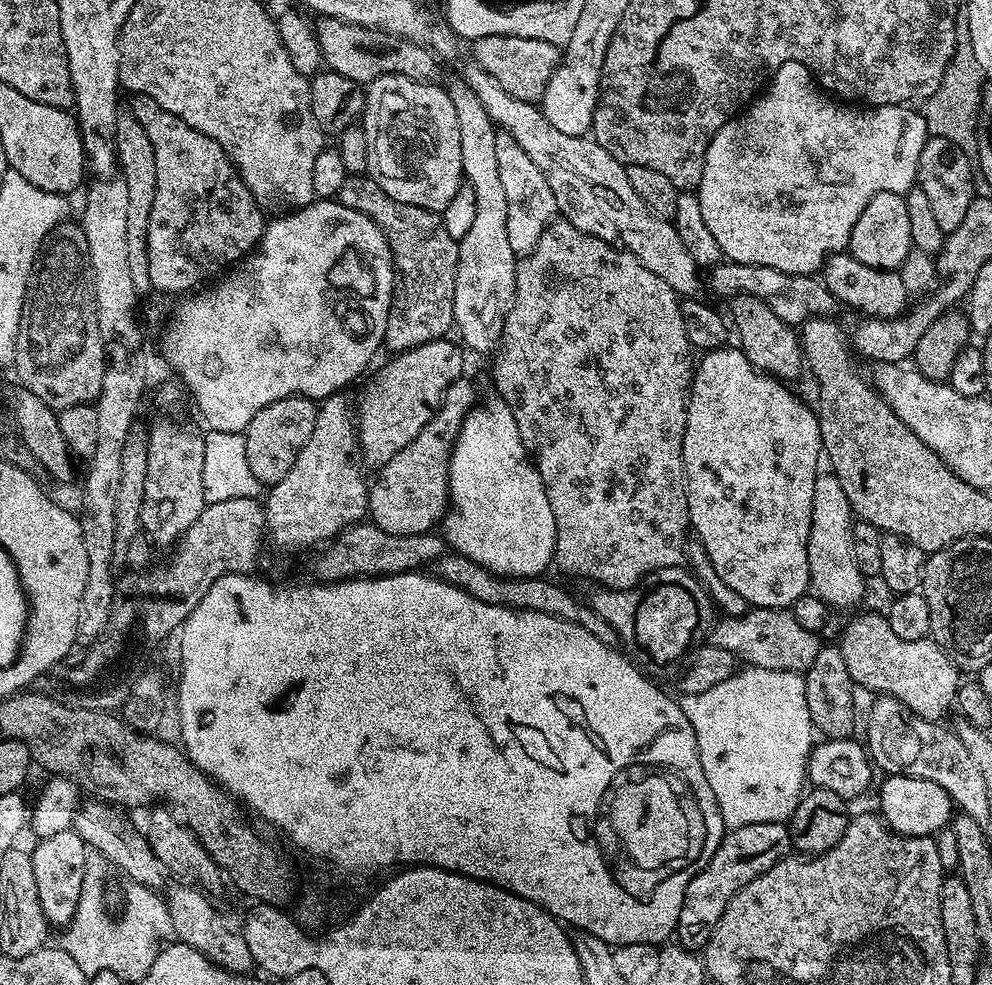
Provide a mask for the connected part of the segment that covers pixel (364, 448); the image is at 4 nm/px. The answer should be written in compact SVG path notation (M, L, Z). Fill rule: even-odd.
M431 340L422 346L411 348L408 352L393 355L392 361L365 386L364 393L360 396L360 408L358 404L358 452L362 460L364 456L363 463L369 469L372 467L372 470L378 470L386 462L390 462L390 458L394 458L394 454L398 454L402 446L410 446L410 442L418 438L418 430L422 430L422 426L426 426L426 422L434 418L448 387L461 379L463 372L460 371L464 368L466 352L453 340Z

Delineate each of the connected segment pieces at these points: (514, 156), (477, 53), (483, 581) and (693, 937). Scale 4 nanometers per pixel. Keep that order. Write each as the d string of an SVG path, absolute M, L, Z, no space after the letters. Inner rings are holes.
M507 130L497 131L496 149L498 150L498 175L502 177L502 187L506 193L506 238L510 241L510 250L514 250L517 257L523 258L534 250L534 246L538 246L538 238L542 238L548 225L557 219L556 199L550 190L550 182L546 182L542 170L538 170L538 166L530 162L530 154L526 154L526 150L522 150L518 142L514 142L514 138Z
M490 34L486 38L471 41L470 48L471 59L482 66L482 70L486 70L486 74L490 74L490 78L494 78L494 82L498 82L502 90L506 90L506 94L527 104L543 101L546 86L559 66L562 55L561 49L550 42L502 34Z
M455 554L439 556L431 564L430 568L438 579L444 580L450 586L458 586L458 590L470 594L470 598L478 598L478 602L486 602L490 606L524 608L527 612L541 612L542 614L550 614L551 616L561 616L564 620L569 620L586 630L590 630L590 634L594 634L594 638L598 638L604 644L615 645L617 643L616 631L598 613L593 612L587 603L579 604L574 597L570 596L564 589L559 588L554 581L544 580L548 578L541 578L540 576L495 576L490 570L478 566L478 562Z
M762 822L725 831L710 862L694 878L690 878L684 891L675 930L680 947L703 950L708 945L708 939L712 937L712 931L718 926L730 898L734 898L734 894L742 886L758 878L758 874L770 870L770 866L783 860L789 855L791 848L792 838L787 823Z

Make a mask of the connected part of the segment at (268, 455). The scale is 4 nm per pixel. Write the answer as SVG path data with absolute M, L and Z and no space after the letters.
M287 396L278 402L270 402L249 422L242 435L246 442L246 459L250 462L250 471L262 486L277 484L286 478L286 470L294 466L294 458L301 444L307 442L316 425L318 404L307 396Z

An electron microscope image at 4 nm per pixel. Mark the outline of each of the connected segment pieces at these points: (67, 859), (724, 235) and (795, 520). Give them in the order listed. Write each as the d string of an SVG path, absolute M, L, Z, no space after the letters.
M75 827L62 830L62 834L53 834L45 840L37 839L35 843L36 848L31 849L31 854L34 862L34 882L38 886L38 902L42 902L42 914L48 919L49 925L67 926L78 910L78 898L82 898L82 882L86 878L86 870L90 863L90 849Z
M797 60L782 62L782 66L778 66L778 70L772 75L763 91L743 109L742 114L724 123L722 130L718 130L714 134L714 138L706 150L702 166L702 182L698 189L702 219L706 221L706 230L710 230L710 234L714 234L720 247L721 257L725 261L734 264L770 266L774 270L782 270L786 274L795 276L810 276L819 273L828 257L835 256L837 252L847 249L855 222L861 217L866 204L876 194L892 191L894 194L904 196L914 187L918 158L922 158L922 146L928 138L928 127L924 117L915 107L898 104L853 106L851 103L841 102L821 89L820 85L816 83L812 71L802 62Z
M736 346L716 348L713 352L703 353L699 357L692 373L692 383L688 394L688 413L686 414L686 430L682 442L684 455L684 482L688 489L688 519L691 531L696 531L716 576L736 596L745 600L745 605L752 608L786 608L791 609L792 603L810 588L808 578L808 539L810 538L810 522L814 506L814 482L818 475L820 460L822 464L822 445L820 442L820 417L812 412L791 392L787 383L775 376L765 376L757 372L746 358L746 354Z

